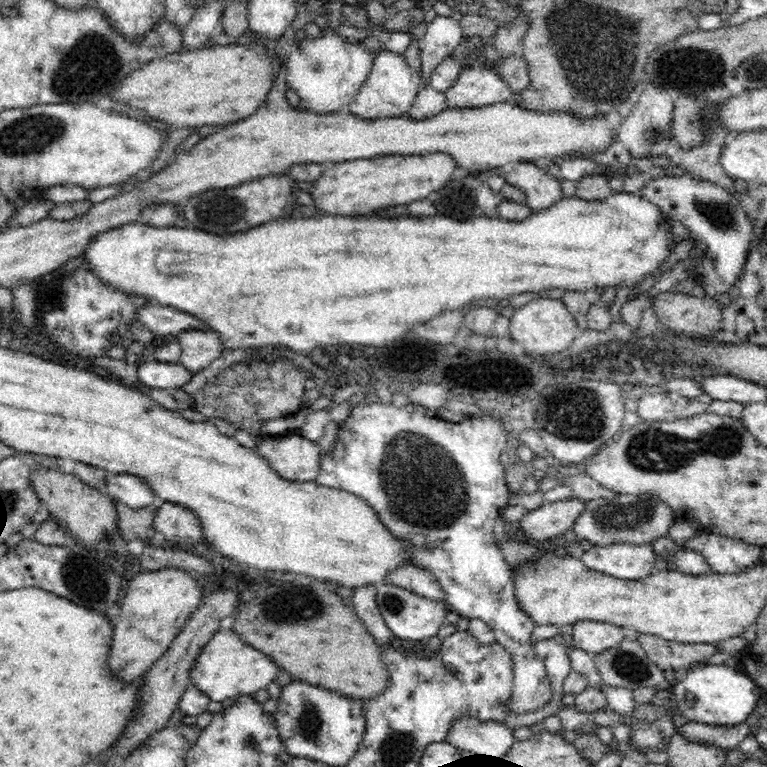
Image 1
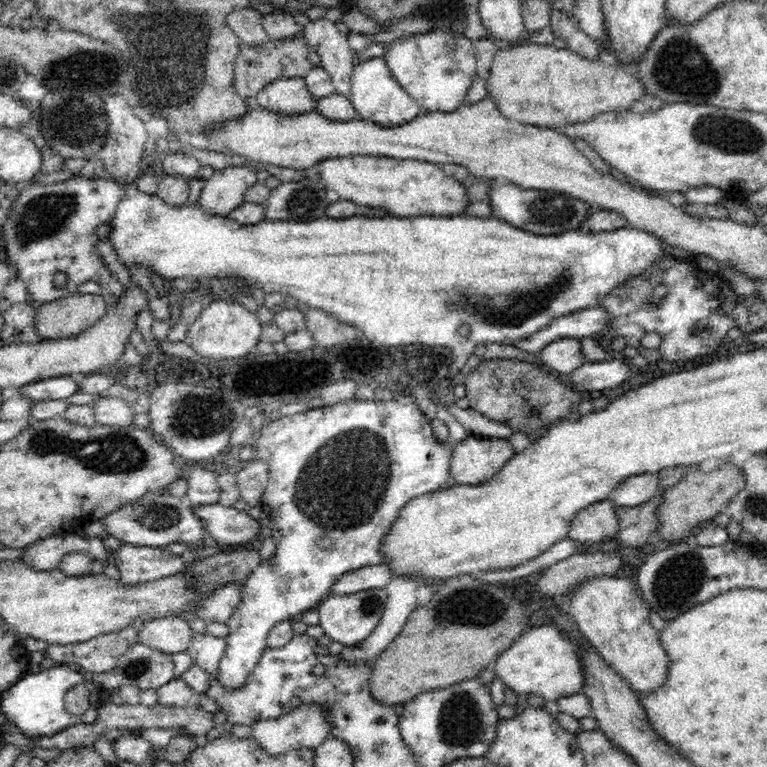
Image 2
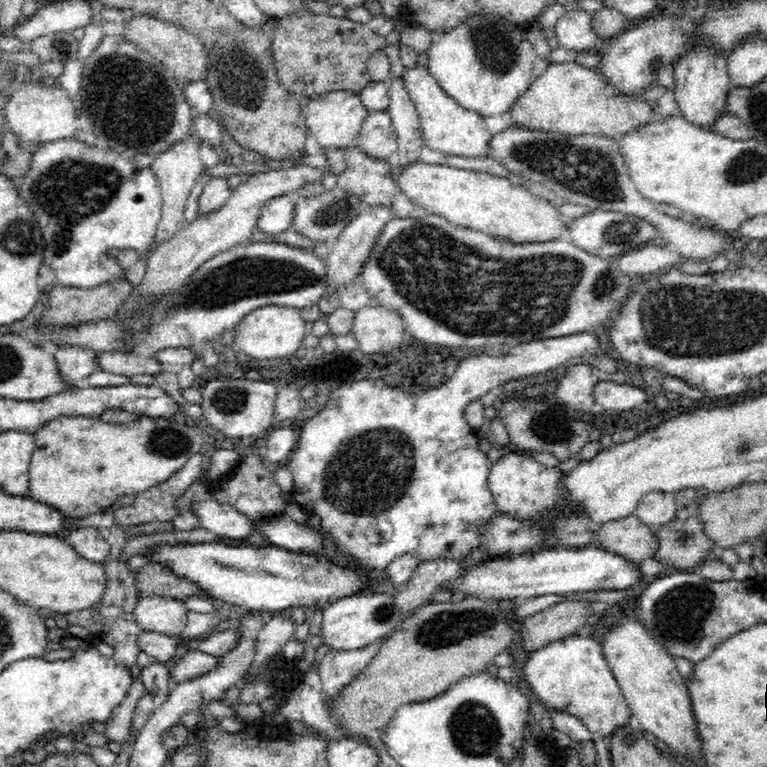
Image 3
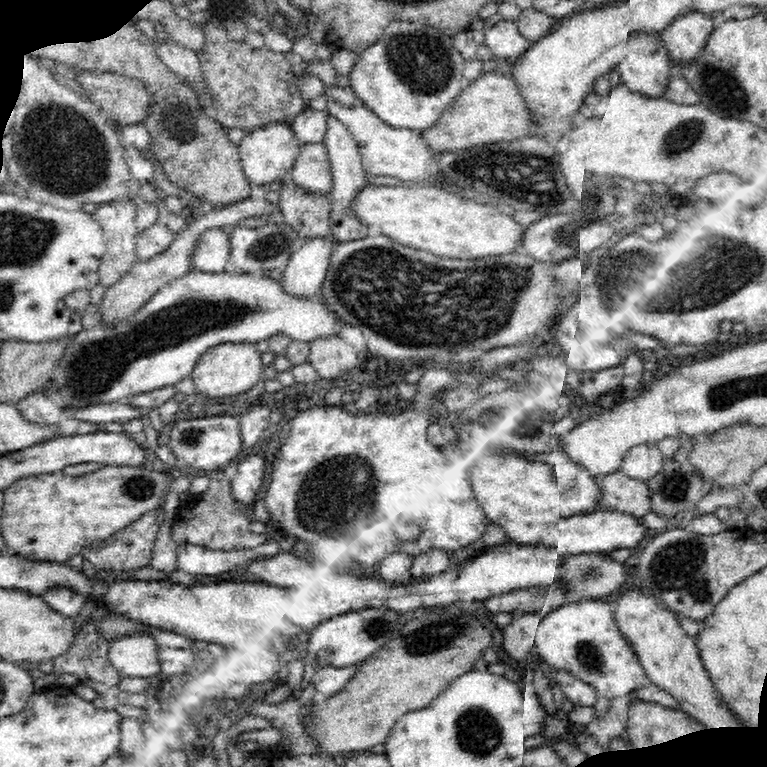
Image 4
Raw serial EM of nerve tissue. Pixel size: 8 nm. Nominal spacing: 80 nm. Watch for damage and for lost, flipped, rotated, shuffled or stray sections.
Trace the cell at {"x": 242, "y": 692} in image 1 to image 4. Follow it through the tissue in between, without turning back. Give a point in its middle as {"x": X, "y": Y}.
{"x": 581, "y": 637}

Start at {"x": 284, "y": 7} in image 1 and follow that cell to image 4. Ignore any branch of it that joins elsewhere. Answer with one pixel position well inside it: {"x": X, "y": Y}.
{"x": 504, "y": 39}

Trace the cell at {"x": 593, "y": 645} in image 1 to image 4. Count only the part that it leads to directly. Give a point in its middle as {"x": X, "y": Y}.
{"x": 133, "y": 656}

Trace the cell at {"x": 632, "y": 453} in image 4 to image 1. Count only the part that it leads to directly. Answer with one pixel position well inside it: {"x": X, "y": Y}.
{"x": 134, "y": 493}

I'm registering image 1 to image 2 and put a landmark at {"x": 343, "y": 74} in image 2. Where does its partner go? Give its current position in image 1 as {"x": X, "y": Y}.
{"x": 423, "y": 74}

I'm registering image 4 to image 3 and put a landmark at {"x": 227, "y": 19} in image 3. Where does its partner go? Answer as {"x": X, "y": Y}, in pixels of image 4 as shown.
{"x": 154, "y": 57}

